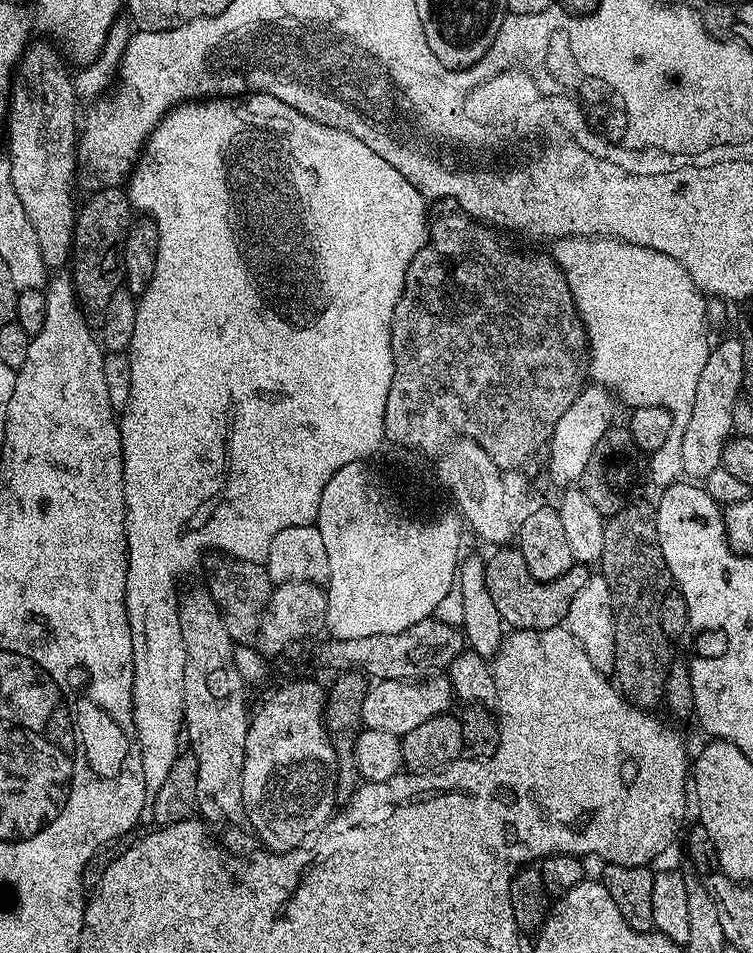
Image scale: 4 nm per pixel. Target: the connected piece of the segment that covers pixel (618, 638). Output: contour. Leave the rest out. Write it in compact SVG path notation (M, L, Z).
M629 502L622 511L618 514L614 514L613 516L607 517L604 522L604 538L602 541L602 558L600 559L598 565L599 575L604 576L606 578L606 586L610 586L610 602L612 603L612 613L614 614L614 666L612 667L611 675L614 677L614 683L620 693L621 696L624 697L625 700L628 701L629 704L635 704L637 708L642 708L645 710L655 709L655 704L658 705L663 701L664 698L664 683L668 680L668 672L673 666L674 657L672 657L672 648L673 645L666 638L666 634L662 634L662 625L658 623L658 606L662 602L662 598L670 591L670 577L668 574L668 567L666 566L666 558L662 558L662 550L660 549L660 543L658 542L658 530L656 529L656 513L654 511L653 505L649 504L636 504L637 502Z

